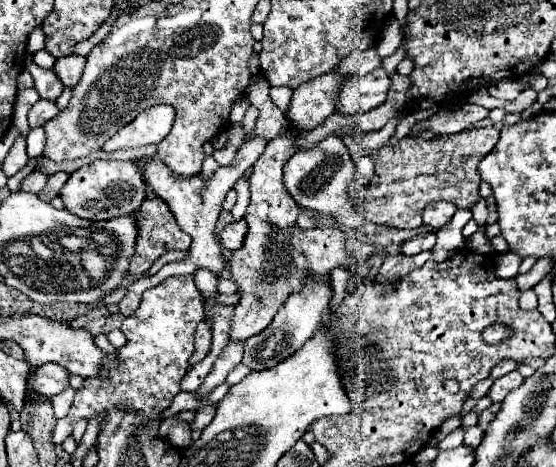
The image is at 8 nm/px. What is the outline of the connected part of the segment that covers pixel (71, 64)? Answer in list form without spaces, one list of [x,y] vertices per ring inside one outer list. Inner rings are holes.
[[[77,54],[59,58],[53,66],[53,70],[59,76],[59,80],[63,82],[63,86],[69,86],[69,88],[73,88],[79,82],[83,68],[85,68],[85,56],[77,56]]]

